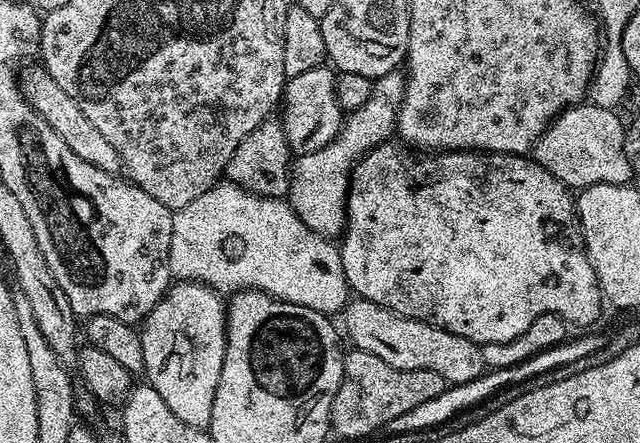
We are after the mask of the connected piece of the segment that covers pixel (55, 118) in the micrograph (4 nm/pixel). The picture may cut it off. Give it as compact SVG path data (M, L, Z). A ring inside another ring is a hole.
M41 63L27 65L24 69L22 66L18 70L17 80L23 97L33 107L33 111L41 114L45 123L49 123L49 127L53 127L53 131L57 131L57 135L61 135L61 139L65 139L65 144L69 146L69 151L73 151L73 155L85 159L85 163L93 163L93 167L101 167L101 171L106 173L118 174L123 169L123 161L117 155L117 151L113 151L113 145L109 143L109 139L105 139L105 135L101 135L101 131L97 131L97 127L93 127L93 123L89 123L89 119L85 115L85 111L81 111L77 99L72 99L57 84L57 79L53 79L53 75L49 75L46 67Z

